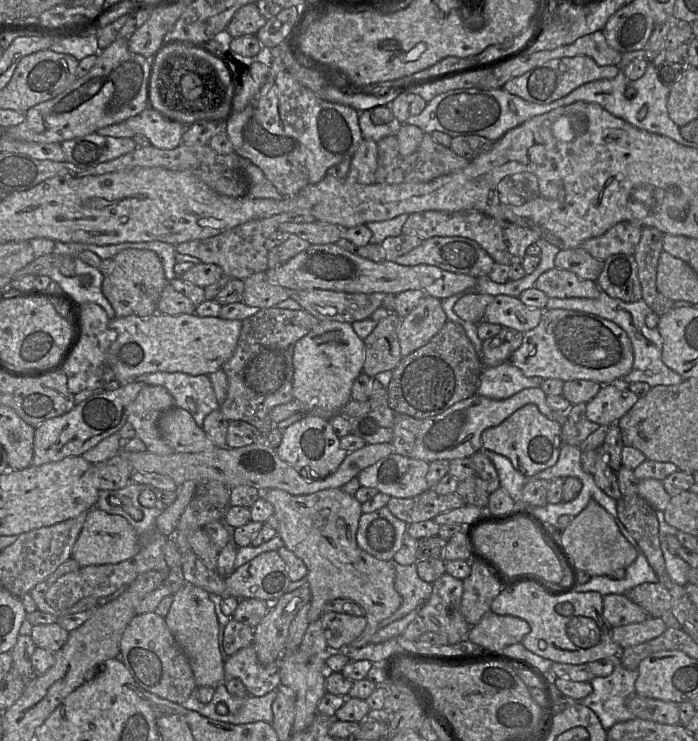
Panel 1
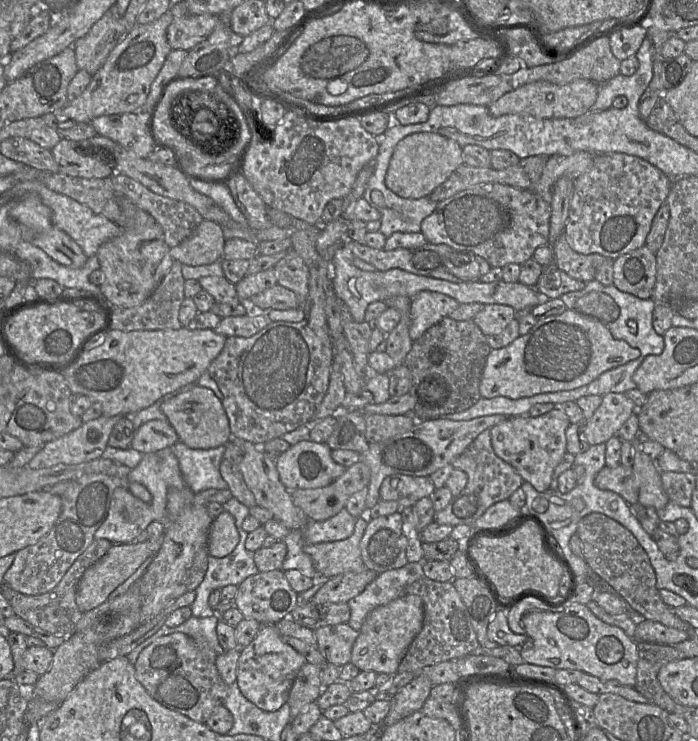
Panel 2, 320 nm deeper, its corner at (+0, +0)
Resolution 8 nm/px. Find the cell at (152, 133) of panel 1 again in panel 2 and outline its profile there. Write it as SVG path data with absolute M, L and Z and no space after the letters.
M139 113L100 116L94 118L90 124L98 135L110 138L141 158L147 158L158 146L146 119Z

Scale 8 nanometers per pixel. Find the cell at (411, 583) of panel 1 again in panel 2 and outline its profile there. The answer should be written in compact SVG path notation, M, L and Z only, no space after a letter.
M408 562L401 568L378 574L359 595L347 602L350 607L348 625L359 632L372 610L406 595L405 588L422 577L424 577L422 562Z

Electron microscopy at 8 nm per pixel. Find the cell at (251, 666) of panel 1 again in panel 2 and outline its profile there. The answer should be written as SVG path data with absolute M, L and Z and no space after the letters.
M262 625L254 640L239 650L236 682L240 692L261 710L277 711L288 701L293 682L307 662L305 657L281 639L274 625Z

